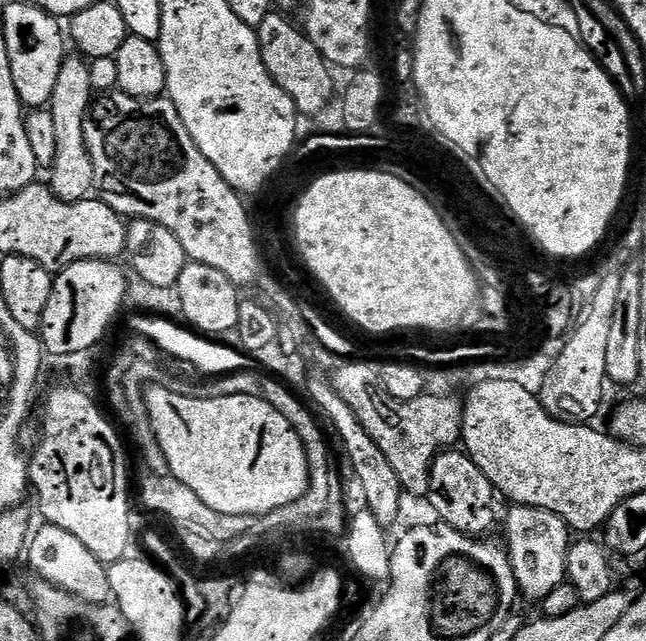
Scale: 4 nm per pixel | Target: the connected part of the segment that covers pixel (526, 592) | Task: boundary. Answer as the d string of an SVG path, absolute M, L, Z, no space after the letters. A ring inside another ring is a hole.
M522 506L509 507L504 520L504 540L514 570L519 595L533 602L539 602L554 590L554 586L565 583L568 574L568 546L570 529L568 523L558 514L550 514L545 508ZM508 543L508 544L507 544Z

